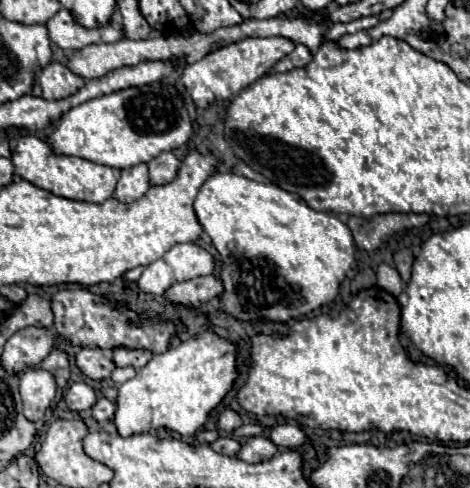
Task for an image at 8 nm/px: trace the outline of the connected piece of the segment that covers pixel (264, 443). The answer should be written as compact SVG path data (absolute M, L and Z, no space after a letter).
M250 437L246 441L242 441L242 447L238 451L238 459L246 461L246 463L262 463L268 461L270 457L274 457L278 453L278 447L268 439L268 437Z

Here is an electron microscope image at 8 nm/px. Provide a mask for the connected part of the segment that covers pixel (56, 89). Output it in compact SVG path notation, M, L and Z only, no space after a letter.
M52 61L40 71L38 83L42 87L42 97L50 101L50 99L64 99L76 93L84 85L84 79L66 65Z

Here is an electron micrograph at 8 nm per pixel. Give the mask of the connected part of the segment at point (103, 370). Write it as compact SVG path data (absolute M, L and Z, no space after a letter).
M80 349L80 353L76 355L76 365L82 369L84 375L88 375L90 379L106 379L112 375L112 371L116 369L114 363L114 351L112 349Z

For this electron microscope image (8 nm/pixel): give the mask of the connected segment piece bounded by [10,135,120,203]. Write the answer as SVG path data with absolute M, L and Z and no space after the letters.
M24 135L20 137L14 153L12 153L12 163L14 163L14 173L20 175L22 179L34 183L40 189L46 189L54 195L66 197L66 199L78 199L78 201L90 201L90 203L104 203L114 195L116 183L118 183L118 171L106 165L98 165L80 157L66 157L66 155L52 155L50 147L40 141L38 137Z

